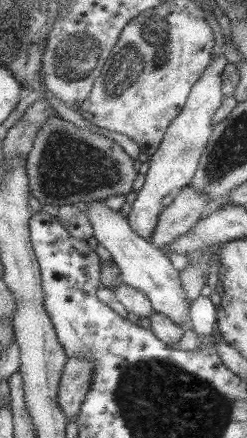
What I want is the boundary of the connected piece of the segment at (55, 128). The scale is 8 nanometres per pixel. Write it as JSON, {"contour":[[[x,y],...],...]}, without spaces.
{"contour":[[[57,116],[49,118],[33,138],[33,149],[26,161],[31,195],[41,205],[59,208],[78,202],[105,200],[133,191],[137,177],[135,161],[111,139],[81,129]]]}

